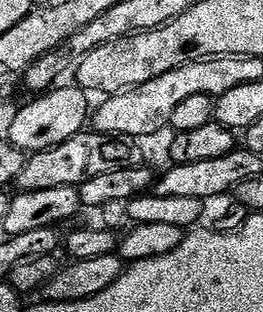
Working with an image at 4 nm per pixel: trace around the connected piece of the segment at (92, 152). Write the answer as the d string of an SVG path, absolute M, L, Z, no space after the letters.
M86 130L67 138L51 150L32 153L26 159L23 170L19 170L16 187L23 192L52 190L54 186L77 188L83 182L95 178L95 174L120 168L136 168L142 163L138 137L127 134L107 134L96 130Z

